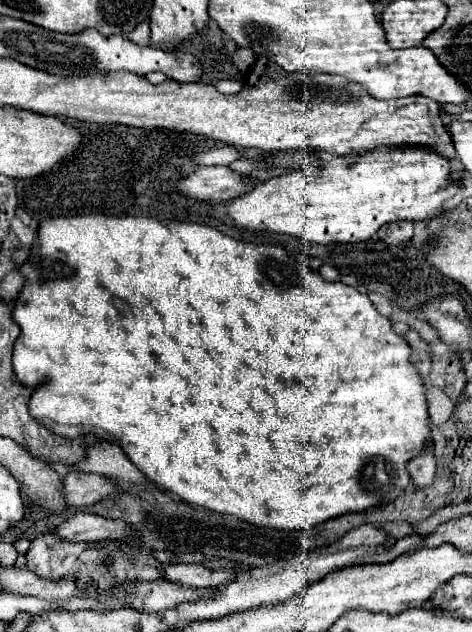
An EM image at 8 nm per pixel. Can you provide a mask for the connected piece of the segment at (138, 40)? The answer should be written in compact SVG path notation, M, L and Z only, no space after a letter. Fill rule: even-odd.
M148 19L146 21L142 21L134 31L130 31L126 37L130 39L130 41L134 41L136 45L150 45L150 23L148 23Z

